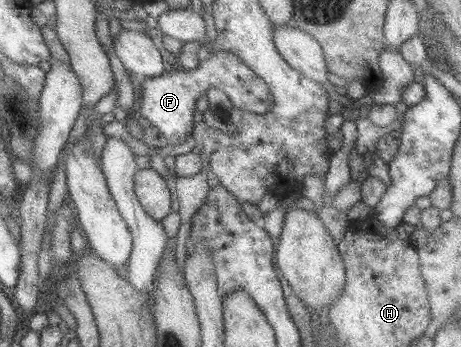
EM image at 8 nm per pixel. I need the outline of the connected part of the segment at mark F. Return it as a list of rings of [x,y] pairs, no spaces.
[[[219,50],[211,55],[201,55],[198,67],[182,72],[176,69],[164,70],[158,77],[140,78],[143,100],[138,111],[139,116],[147,118],[175,146],[189,138],[187,135],[194,128],[193,113],[195,102],[205,95],[208,88],[219,88],[246,115],[263,116],[274,109],[274,96],[266,82],[253,72],[238,56],[226,50]]]

